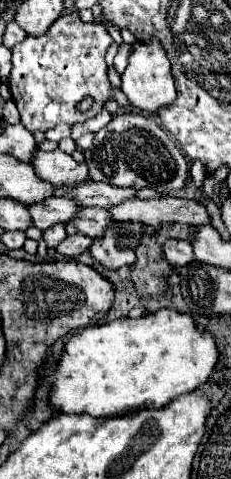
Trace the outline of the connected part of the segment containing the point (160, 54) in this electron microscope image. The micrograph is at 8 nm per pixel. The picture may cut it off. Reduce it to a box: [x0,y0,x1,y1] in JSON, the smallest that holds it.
[123,38,175,112]

